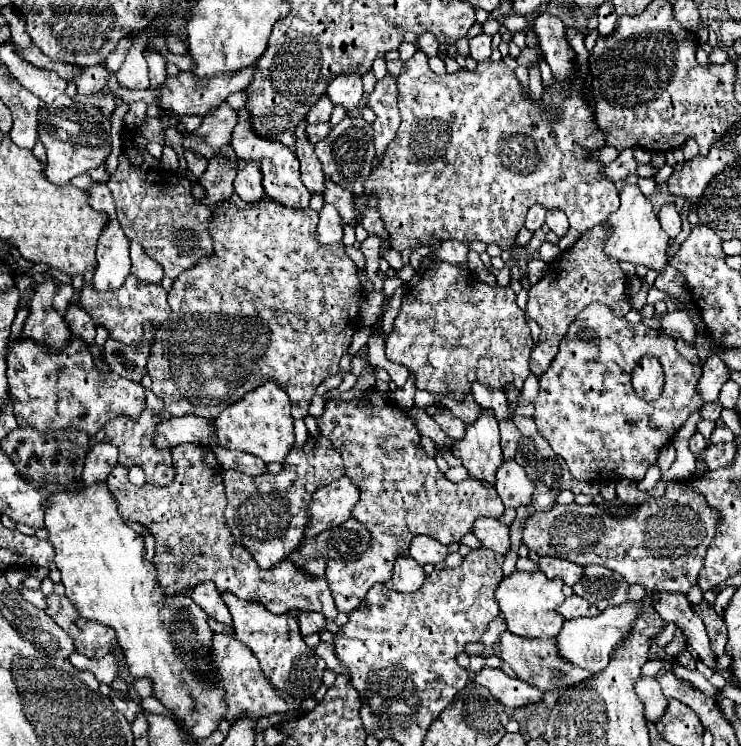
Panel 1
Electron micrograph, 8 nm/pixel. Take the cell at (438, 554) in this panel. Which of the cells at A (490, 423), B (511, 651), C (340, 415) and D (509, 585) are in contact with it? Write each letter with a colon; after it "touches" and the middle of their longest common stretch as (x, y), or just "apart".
A: apart
B: apart
C: touches (428, 536)
D: apart

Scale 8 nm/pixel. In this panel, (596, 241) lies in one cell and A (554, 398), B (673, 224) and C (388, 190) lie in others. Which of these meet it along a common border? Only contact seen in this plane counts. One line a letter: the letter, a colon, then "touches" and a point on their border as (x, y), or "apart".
A: touches (571, 322)
B: apart
C: touches (593, 226)

